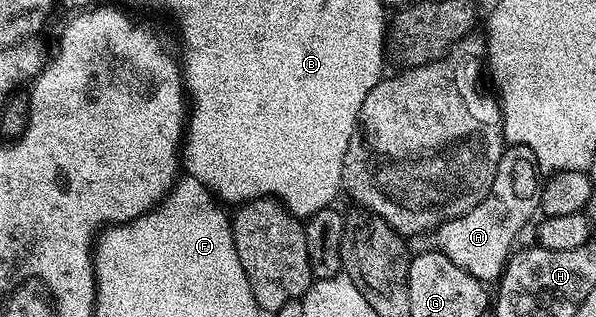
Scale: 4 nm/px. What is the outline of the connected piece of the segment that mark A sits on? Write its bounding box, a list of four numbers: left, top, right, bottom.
[436,142,539,285]

